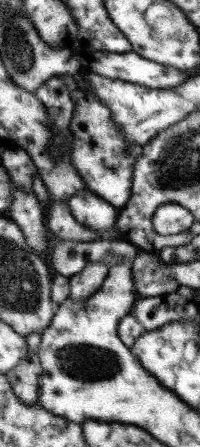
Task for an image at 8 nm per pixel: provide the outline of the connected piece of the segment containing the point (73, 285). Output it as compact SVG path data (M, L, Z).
M90 262L78 274L69 277L69 298L80 302L86 300L91 294L94 294L106 273L108 272L105 262Z

